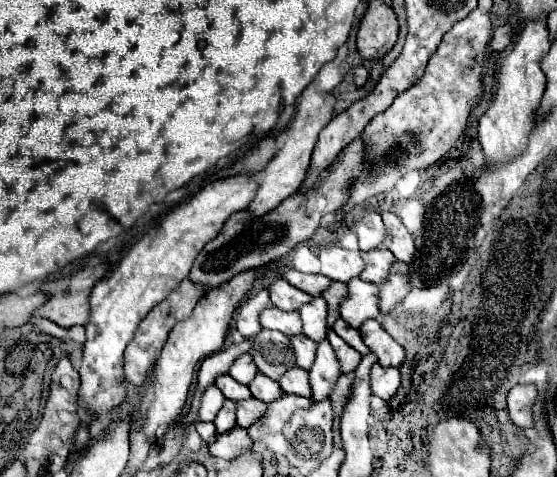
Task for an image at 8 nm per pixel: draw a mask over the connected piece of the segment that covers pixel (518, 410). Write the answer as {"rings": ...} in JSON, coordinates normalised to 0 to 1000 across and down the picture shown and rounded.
{"rings":[[[923,807],[912,824],[912,866],[923,891],[930,895],[955,895],[955,857],[966,836],[962,807]]]}

